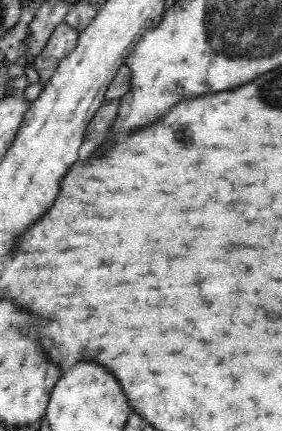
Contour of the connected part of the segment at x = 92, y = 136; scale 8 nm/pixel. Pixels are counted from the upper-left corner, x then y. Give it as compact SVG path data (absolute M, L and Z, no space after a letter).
M120 100L104 102L104 106L90 120L90 124L86 128L86 136L84 136L86 140L82 142L82 148L80 148L80 158L88 158L88 154L92 154L92 150L98 146L100 138L108 132L108 128L112 128L112 124L118 116L118 104L120 104Z

